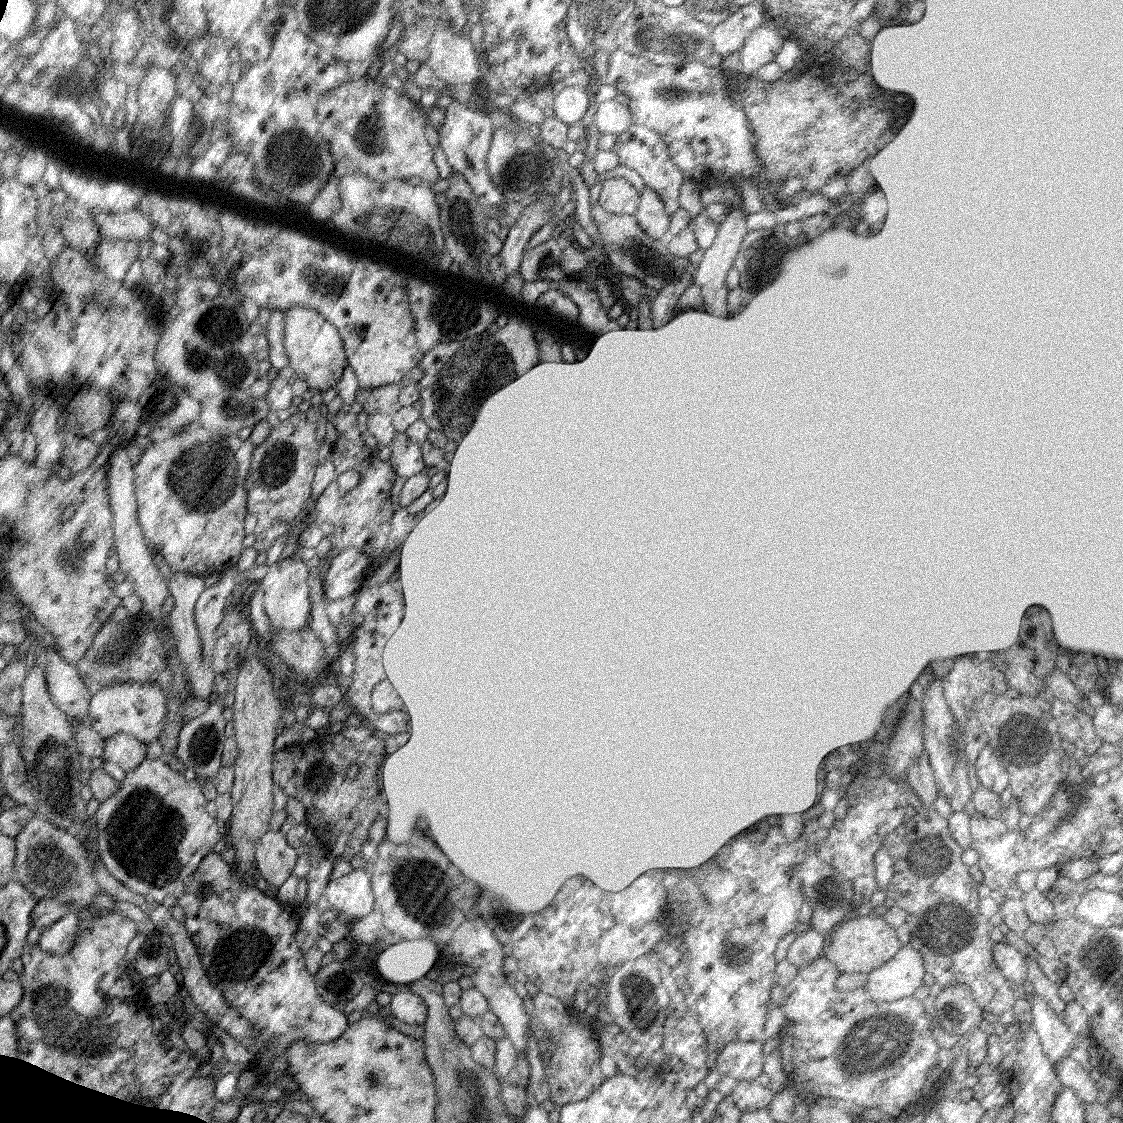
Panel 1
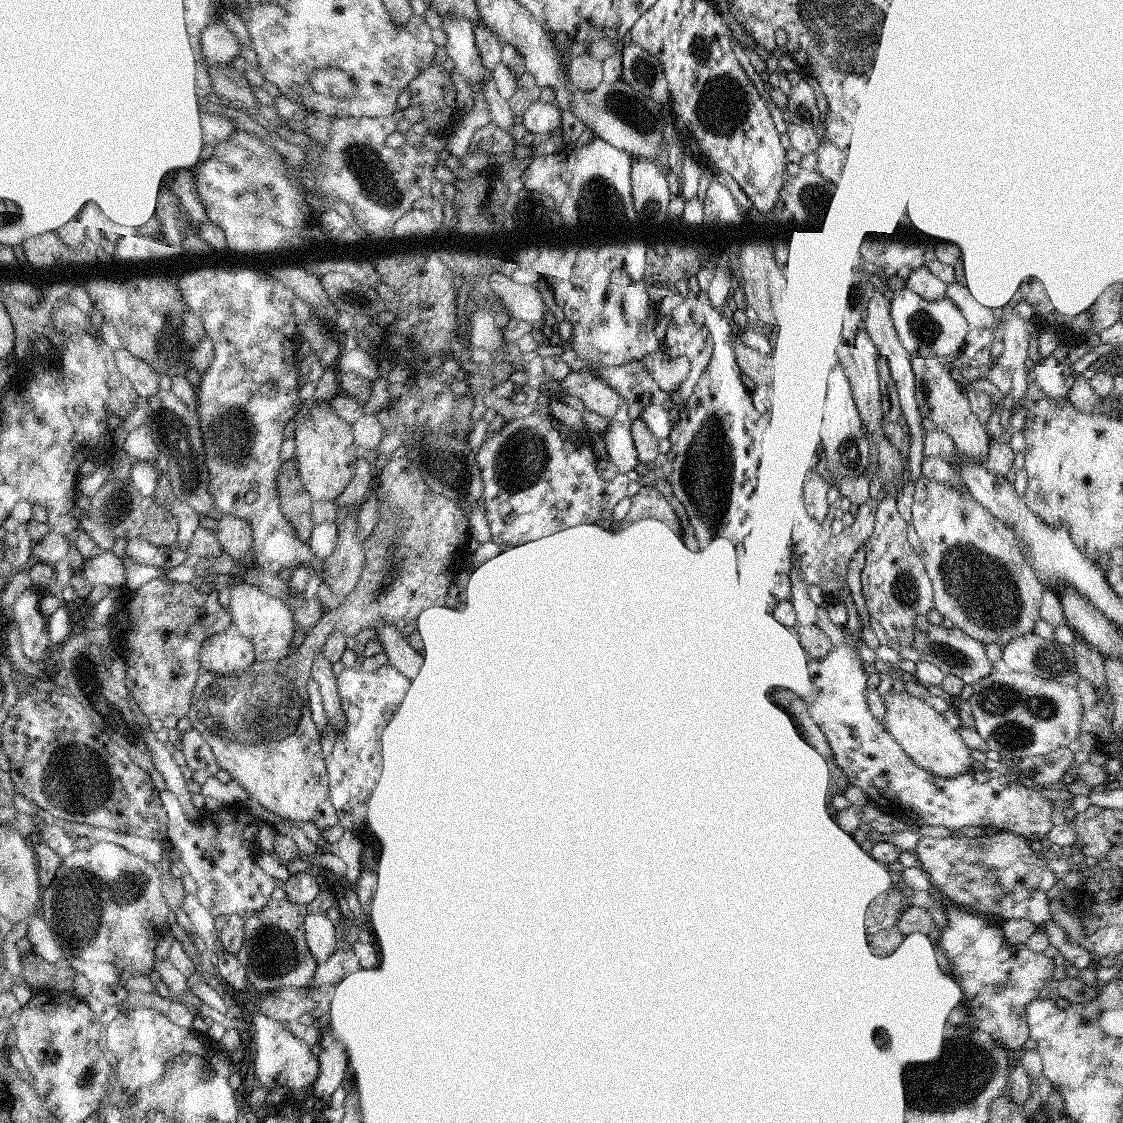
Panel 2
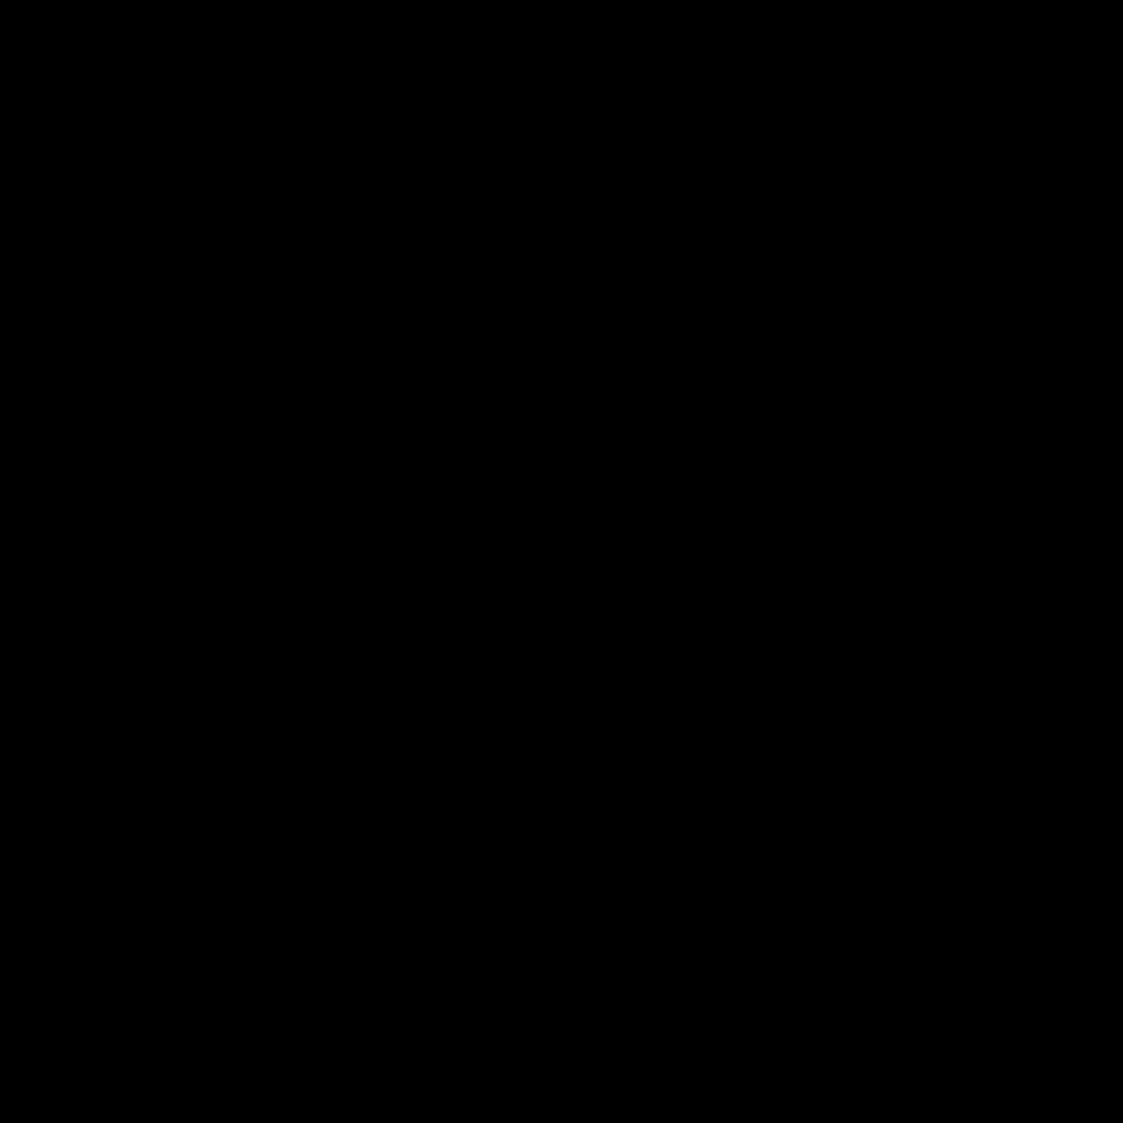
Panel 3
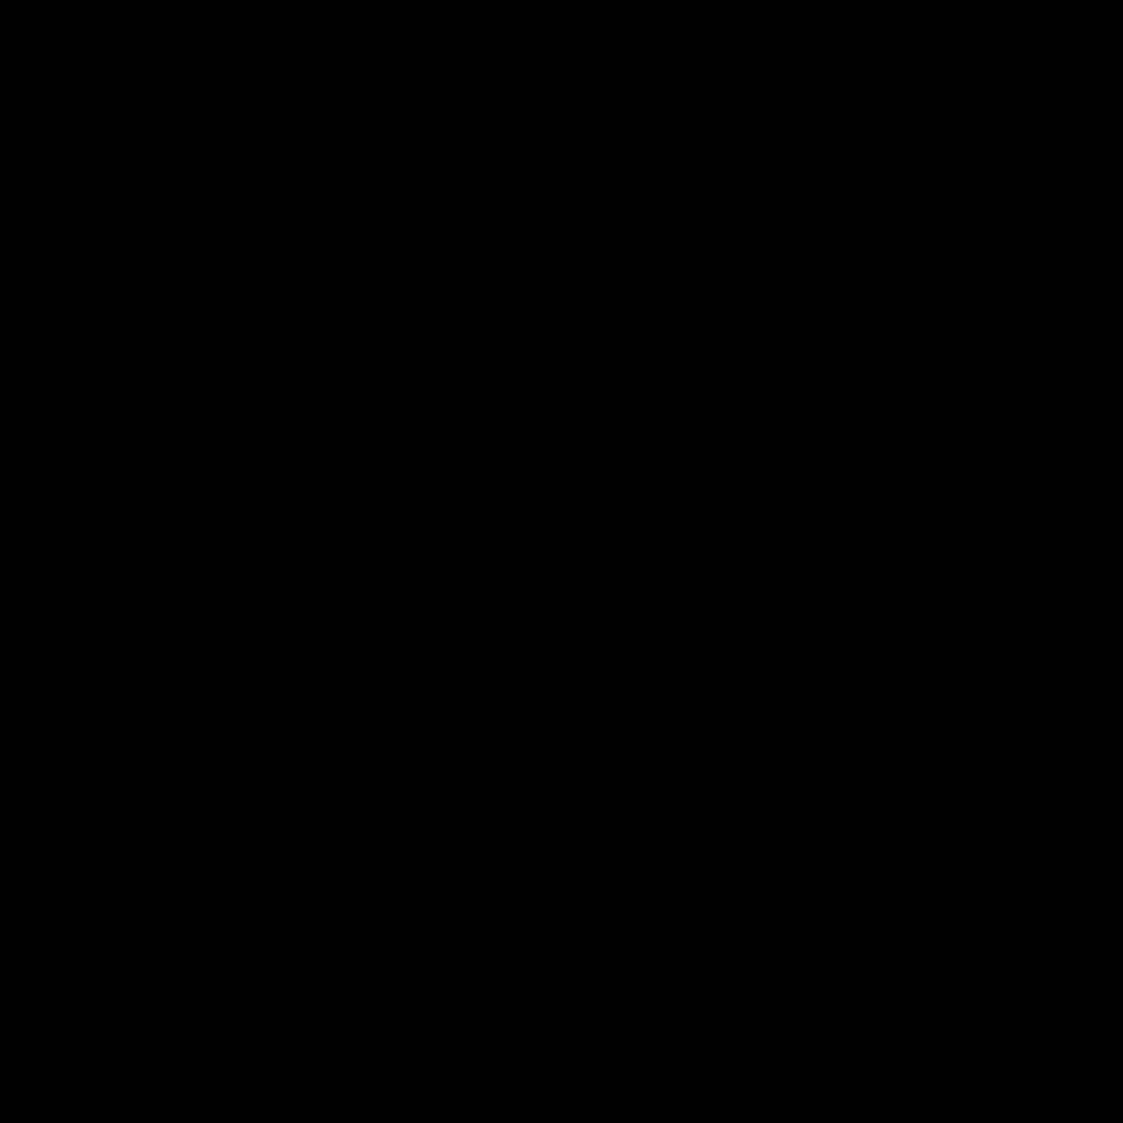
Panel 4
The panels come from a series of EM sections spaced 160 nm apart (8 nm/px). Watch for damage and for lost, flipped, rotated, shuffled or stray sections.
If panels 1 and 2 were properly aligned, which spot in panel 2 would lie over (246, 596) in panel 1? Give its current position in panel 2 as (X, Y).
(886, 449)

